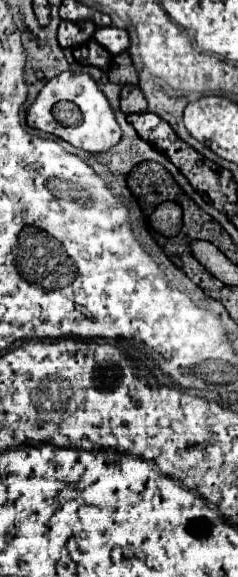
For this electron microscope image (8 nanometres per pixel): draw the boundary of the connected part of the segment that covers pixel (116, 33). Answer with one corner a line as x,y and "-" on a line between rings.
115,26
97,28
97,30
95,30
95,40
97,40
105,50
109,50
113,56
115,56
117,52
123,52
123,50
129,48
127,30
121,30
121,28
115,28

